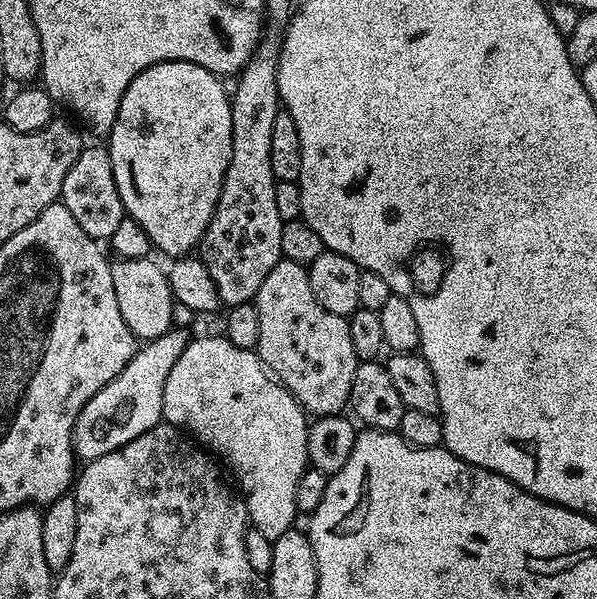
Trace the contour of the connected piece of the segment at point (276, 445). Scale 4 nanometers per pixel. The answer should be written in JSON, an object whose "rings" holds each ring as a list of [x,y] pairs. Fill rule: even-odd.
{"rings":[[[223,334],[190,339],[189,345],[167,375],[163,386],[162,414],[164,423],[181,429],[182,433],[208,449],[214,457],[226,456],[229,459],[237,475],[240,495],[249,512],[250,525],[257,528],[263,538],[277,540],[279,534],[294,527],[296,520],[293,519],[299,516],[295,490],[299,490],[299,478],[303,478],[310,467],[307,454],[310,421],[301,403],[271,375],[254,349],[235,346]]]}

